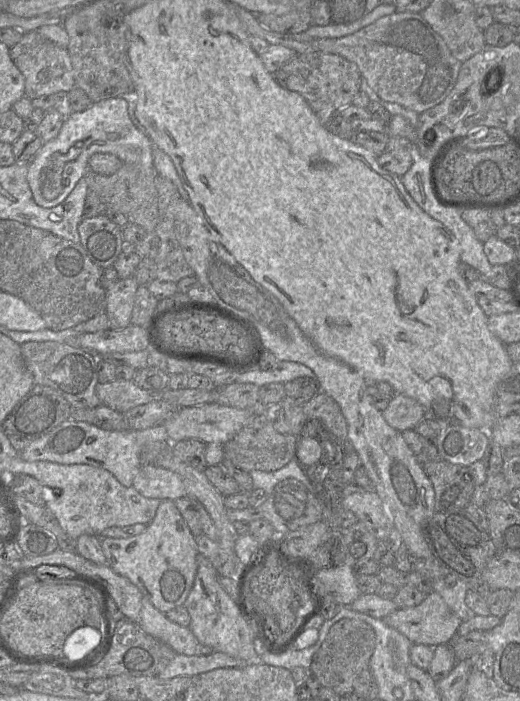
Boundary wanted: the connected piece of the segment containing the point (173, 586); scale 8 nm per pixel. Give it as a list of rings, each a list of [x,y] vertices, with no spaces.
[[[161,500],[153,520],[142,533],[127,538],[101,538],[101,545],[107,565],[114,572],[128,578],[140,590],[144,598],[147,598],[156,609],[166,613],[184,604],[195,580],[198,549],[195,536],[192,534],[173,500]]]

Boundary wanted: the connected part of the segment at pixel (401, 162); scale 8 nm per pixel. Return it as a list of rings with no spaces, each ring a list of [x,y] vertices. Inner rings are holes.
[[[390,136],[385,151],[378,156],[377,162],[385,170],[401,177],[413,164],[411,147],[410,139]]]

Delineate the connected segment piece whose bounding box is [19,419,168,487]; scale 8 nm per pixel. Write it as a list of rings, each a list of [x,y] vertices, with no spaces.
[[[68,419],[41,437],[32,440],[19,452],[28,462],[50,461],[59,464],[87,464],[111,472],[125,487],[131,487],[142,464],[143,448],[154,442],[167,441],[163,424],[141,430],[104,430],[87,422]]]

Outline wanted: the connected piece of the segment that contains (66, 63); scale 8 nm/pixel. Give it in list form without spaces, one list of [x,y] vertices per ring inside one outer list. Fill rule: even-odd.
[[[37,31],[25,32],[18,43],[9,48],[10,58],[24,76],[24,96],[35,99],[75,87],[73,67],[67,48],[43,38]]]

